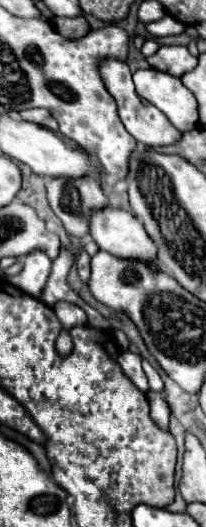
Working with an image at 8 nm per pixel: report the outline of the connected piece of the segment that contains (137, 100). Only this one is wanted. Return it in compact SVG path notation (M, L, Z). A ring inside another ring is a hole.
M110 58L110 60L104 60L104 62L102 62L100 72L102 72L102 78L104 78L104 82L106 82L108 92L116 98L118 114L120 114L122 124L126 126L126 130L128 130L138 142L156 148L156 146L168 146L168 144L174 144L176 140L180 140L182 134L172 126L172 122L170 122L156 106L152 106L148 100L144 100L144 98L134 90L134 82L132 82L132 74L130 74L128 64Z

